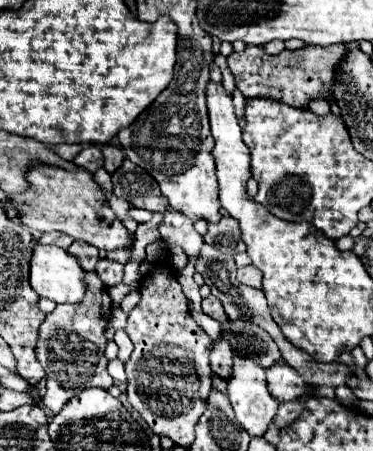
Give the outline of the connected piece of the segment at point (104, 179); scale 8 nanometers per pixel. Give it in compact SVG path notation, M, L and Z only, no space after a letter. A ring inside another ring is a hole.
M103 167L95 173L95 181L101 185L101 189L105 191L105 195L111 199L113 191L111 191L111 173L107 173Z

